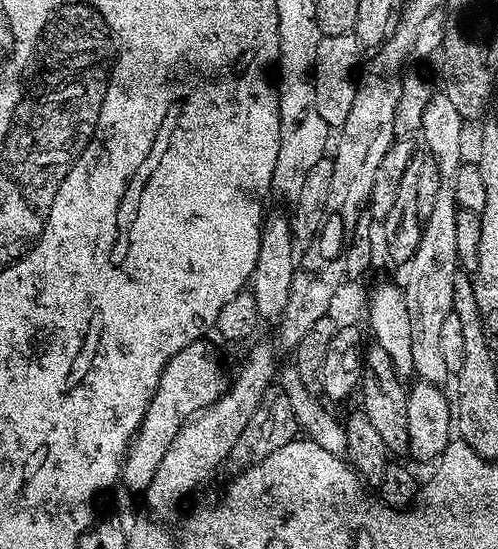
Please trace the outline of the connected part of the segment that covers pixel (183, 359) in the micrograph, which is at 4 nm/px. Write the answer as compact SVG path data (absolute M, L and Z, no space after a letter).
M206 340L189 342L163 368L159 384L155 388L149 407L141 420L141 426L134 434L125 461L121 464L120 481L129 490L144 492L152 482L160 461L166 456L175 436L182 426L194 415L200 414L206 406L224 396L227 389L225 370L217 350Z

